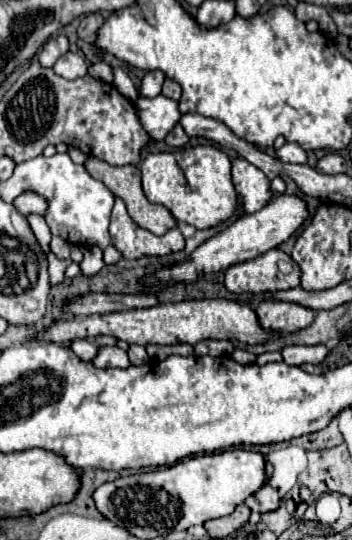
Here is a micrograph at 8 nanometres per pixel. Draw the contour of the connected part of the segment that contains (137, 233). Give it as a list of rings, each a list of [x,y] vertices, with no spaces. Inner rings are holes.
[[[116,198],[110,220],[112,244],[122,252],[124,258],[140,256],[164,256],[168,252],[180,252],[184,248],[184,236],[178,228],[168,230],[164,236],[154,236],[152,232],[140,228],[126,212],[126,204]]]

